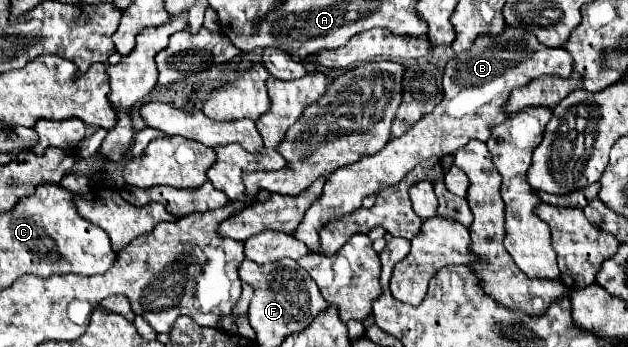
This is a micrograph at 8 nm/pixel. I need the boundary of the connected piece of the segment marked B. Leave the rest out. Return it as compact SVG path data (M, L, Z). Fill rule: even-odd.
M507 27L501 35L483 35L467 53L455 55L447 63L443 73L443 99L433 113L419 119L403 137L391 139L377 155L367 155L353 165L341 167L341 171L333 171L325 181L321 197L307 209L299 229L293 231L293 237L303 241L311 253L319 253L319 229L325 223L357 211L365 197L397 185L421 161L453 155L471 139L487 141L491 137L491 129L509 119L507 101L513 89L525 87L543 75L567 79L571 73L573 59L569 51L541 45L533 35L529 35L529 31Z

